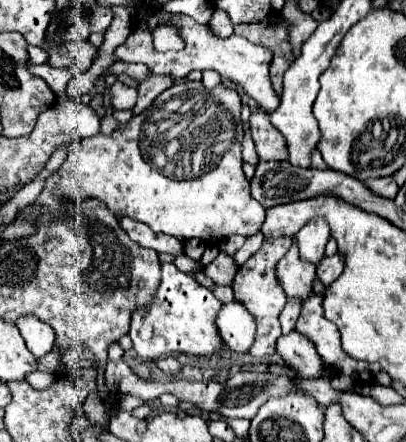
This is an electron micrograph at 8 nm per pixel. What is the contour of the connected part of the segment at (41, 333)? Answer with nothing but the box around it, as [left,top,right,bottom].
[17,317,55,359]

